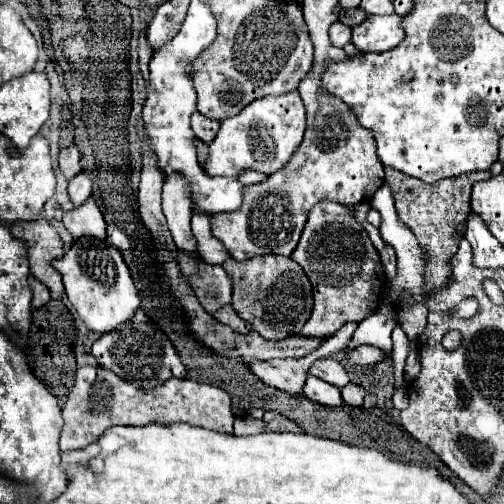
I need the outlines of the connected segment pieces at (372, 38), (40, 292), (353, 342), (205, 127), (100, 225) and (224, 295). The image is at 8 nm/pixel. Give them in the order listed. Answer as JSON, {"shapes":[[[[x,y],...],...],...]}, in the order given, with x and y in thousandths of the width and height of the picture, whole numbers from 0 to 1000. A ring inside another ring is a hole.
{"shapes":[[[[730,32],[714,52],[698,56],[698,87],[714,103],[766,103],[798,83],[802,60],[794,32]]],[[[56,548],[56,563],[60,563],[60,575],[63,575],[63,607],[67,611],[87,607],[99,595],[95,575],[87,575],[83,560],[71,560],[71,552],[63,552],[63,548]]],[[[758,603],[754,615],[746,615],[746,623],[738,623],[738,631],[726,631],[722,639],[710,643],[710,651],[702,655],[690,687],[679,698],[694,698],[718,683],[754,690],[758,698],[774,702],[778,698],[778,655],[782,655],[786,631],[782,631],[782,615],[770,603]]],[[[397,222],[381,226],[381,258],[405,286],[417,286],[425,278],[425,270],[433,266],[433,254],[437,254],[437,242],[421,242],[417,234],[397,230]]],[[[175,393],[163,409],[131,421],[123,440],[147,472],[159,472],[167,464],[183,464],[187,472],[210,472],[210,440],[187,393]]],[[[353,500],[353,520],[409,619],[425,623],[444,599],[456,599],[460,552],[440,528],[417,528],[401,516],[377,512],[365,500]]]]}

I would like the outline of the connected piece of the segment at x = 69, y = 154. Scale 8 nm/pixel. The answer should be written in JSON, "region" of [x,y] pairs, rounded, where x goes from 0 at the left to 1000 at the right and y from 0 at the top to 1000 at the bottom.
{"region":[[[151,290],[123,294],[123,298],[119,298],[119,313],[115,313],[115,321],[119,321],[119,337],[123,337],[123,345],[127,345],[135,357],[163,341],[163,333],[159,333],[159,302],[155,302]]]}

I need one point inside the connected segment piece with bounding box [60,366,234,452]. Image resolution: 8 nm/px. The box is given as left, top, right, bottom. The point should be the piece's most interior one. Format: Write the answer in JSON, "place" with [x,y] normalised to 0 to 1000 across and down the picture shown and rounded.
{"place":[198,792]}

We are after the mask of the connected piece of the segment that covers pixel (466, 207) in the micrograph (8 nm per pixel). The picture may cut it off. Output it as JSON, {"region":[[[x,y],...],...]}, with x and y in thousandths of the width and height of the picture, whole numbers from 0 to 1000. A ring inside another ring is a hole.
{"region":[[[766,333],[766,365],[778,377],[782,405],[794,437],[821,456],[833,488],[845,488],[849,500],[849,540],[845,540],[845,575],[881,567],[893,552],[893,508],[905,500],[913,472],[933,425],[933,381],[948,357],[968,357],[972,341],[933,341],[901,353],[881,353],[861,365],[833,361],[817,349],[794,345],[790,337]]]}

